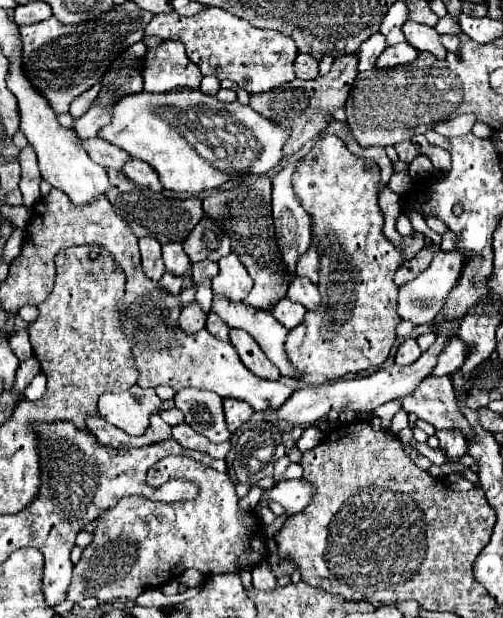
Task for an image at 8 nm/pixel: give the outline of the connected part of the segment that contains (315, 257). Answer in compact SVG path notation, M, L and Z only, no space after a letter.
M311 246L303 258L297 262L297 276L307 276L311 282L317 284L319 278L319 254L317 248Z

